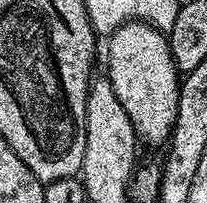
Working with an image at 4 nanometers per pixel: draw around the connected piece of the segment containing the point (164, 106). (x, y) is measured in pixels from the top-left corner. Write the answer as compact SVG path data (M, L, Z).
M127 21L118 27L107 38L108 41L108 70L106 76L112 85L114 95L118 95L118 103L130 115L130 123L134 127L137 138L148 145L163 146L171 138L172 128L176 126L178 111L178 95L180 94L181 74L178 72L172 52L168 46L167 36L153 25L145 21Z

